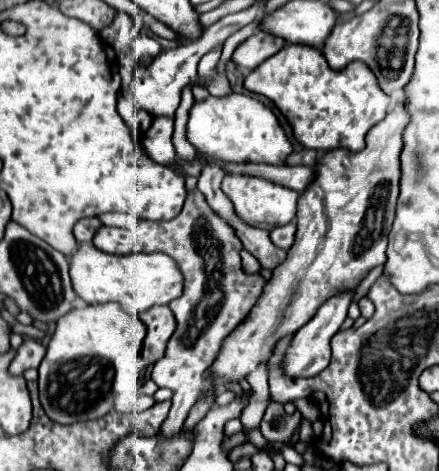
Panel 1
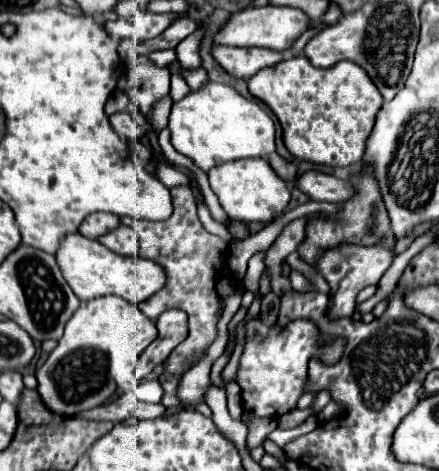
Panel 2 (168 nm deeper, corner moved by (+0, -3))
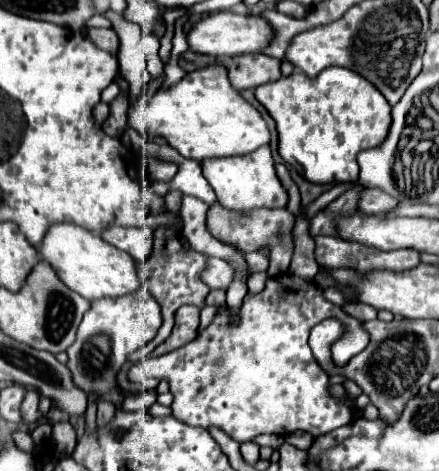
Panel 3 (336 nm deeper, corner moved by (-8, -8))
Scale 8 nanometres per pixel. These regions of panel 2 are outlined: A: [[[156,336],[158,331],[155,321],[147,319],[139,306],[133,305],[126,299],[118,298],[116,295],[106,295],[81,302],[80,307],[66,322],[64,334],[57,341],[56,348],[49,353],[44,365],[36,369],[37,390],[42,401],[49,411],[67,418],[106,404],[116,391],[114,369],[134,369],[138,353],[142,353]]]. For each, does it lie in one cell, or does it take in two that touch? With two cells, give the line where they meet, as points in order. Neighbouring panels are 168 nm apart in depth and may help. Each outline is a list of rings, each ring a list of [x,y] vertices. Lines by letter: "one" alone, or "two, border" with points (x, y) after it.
A: one

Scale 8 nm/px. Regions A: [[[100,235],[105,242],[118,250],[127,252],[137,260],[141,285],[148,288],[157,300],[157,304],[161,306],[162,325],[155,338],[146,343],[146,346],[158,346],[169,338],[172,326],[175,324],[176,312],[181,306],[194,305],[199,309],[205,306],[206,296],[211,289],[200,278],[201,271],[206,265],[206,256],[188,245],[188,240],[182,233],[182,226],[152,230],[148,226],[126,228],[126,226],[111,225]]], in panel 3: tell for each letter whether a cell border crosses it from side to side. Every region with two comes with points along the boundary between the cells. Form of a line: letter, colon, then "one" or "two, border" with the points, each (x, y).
A: two, border (154, 230), (152, 251), (143, 262), (138, 263)

